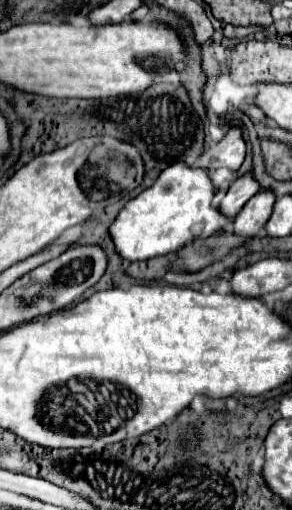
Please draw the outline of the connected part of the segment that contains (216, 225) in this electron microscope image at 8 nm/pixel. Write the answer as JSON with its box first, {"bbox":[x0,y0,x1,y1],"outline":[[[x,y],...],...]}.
{"bbox":[108,163,232,261],"outline":[[[184,163],[170,165],[148,189],[130,199],[108,227],[116,253],[126,261],[146,261],[158,255],[180,251],[188,243],[210,237],[214,231],[224,229],[232,223],[232,219],[222,217],[212,207],[212,197],[214,187],[206,169],[192,169]]]}

